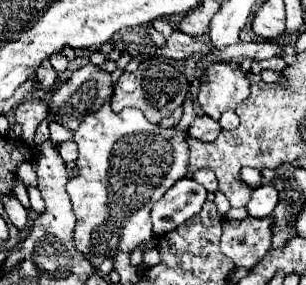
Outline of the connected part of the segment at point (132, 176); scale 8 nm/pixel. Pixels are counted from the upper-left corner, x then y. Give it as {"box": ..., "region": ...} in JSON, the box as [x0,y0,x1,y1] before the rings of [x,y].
{"box":[67,103,189,265],"region":[[[109,103],[89,113],[75,129],[79,175],[69,179],[67,193],[77,217],[75,245],[93,265],[105,257],[115,257],[119,251],[131,253],[139,243],[153,237],[149,219],[153,203],[187,175],[189,147],[185,139],[187,133],[153,125],[141,111],[113,113]]]}

